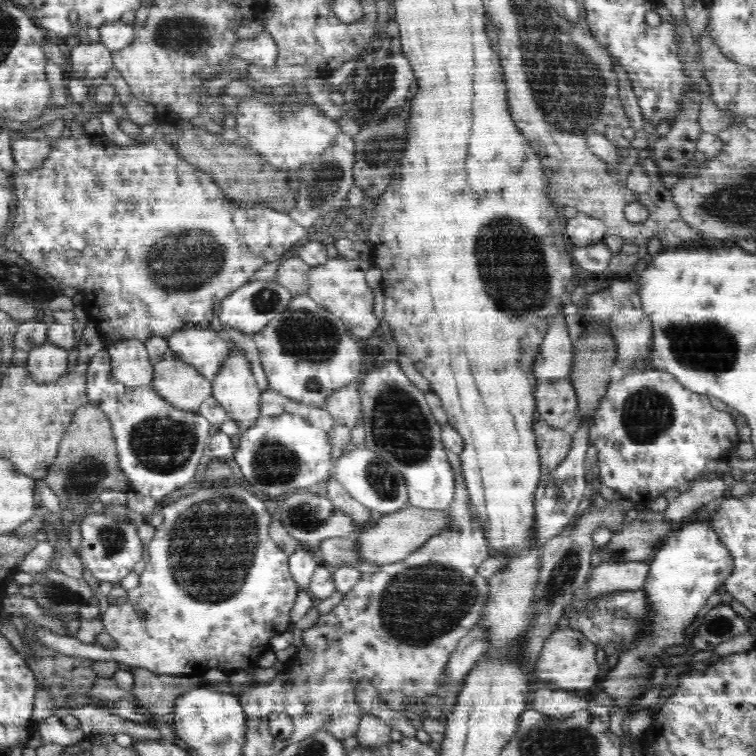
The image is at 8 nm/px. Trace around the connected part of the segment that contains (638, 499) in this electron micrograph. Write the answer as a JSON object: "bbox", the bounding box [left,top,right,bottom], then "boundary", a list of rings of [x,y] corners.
{"bbox":[589,368,741,507],"boundary":[[[654,368],[630,371],[619,382],[611,382],[592,419],[589,441],[598,450],[598,480],[635,507],[648,506],[652,500],[662,497],[666,490],[677,489],[686,481],[701,477],[706,472],[708,460],[723,459],[741,442],[739,429],[728,410],[717,410],[707,394],[688,390],[673,374]]]}

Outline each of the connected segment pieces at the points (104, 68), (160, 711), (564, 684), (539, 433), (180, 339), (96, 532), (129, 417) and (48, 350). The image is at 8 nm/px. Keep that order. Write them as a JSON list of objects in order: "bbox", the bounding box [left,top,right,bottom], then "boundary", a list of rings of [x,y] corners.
[{"bbox":[67,43,114,79],"boundary":[[[102,43],[78,44],[67,59],[70,65],[67,76],[71,79],[95,79],[104,77],[114,68],[113,52]]]},{"bbox":[129,667,202,717],"boundary":[[[131,667],[129,672],[134,676],[132,693],[136,701],[157,717],[170,714],[175,699],[183,692],[202,686],[198,678],[192,680],[188,676],[156,675],[138,667]]]},{"bbox":[533,627,599,690],"boundary":[[[572,627],[554,628],[554,632],[544,642],[542,652],[534,664],[533,680],[554,682],[556,688],[576,690],[576,688],[593,688],[598,681],[599,665],[595,662],[596,645],[591,643],[579,630]]]},{"bbox":[533,419,573,474],"boundary":[[[538,419],[534,423],[533,432],[538,446],[541,474],[550,474],[570,453],[573,437],[563,429],[550,427]]]},{"bbox":[167,328,232,380],"boundary":[[[186,328],[174,332],[172,336],[167,338],[168,348],[174,351],[178,359],[190,363],[196,367],[207,379],[213,380],[214,376],[218,374],[225,361],[229,360],[230,348],[232,348],[231,340],[222,340],[218,336],[219,332],[214,332],[210,328]]]},{"bbox":[78,512,146,583],"boundary":[[[90,512],[81,519],[81,547],[78,557],[88,565],[94,578],[102,583],[120,582],[124,577],[133,572],[137,562],[145,560],[146,546],[139,537],[137,526],[126,524],[125,517],[113,513]]]},{"bbox":[87,348,228,500],"boundary":[[[106,348],[90,358],[87,378],[89,402],[99,406],[109,418],[120,469],[127,476],[130,488],[134,488],[140,496],[160,500],[188,484],[194,478],[205,446],[212,438],[210,425],[220,428],[228,418],[227,412],[213,395],[204,400],[199,412],[195,413],[170,404],[151,385],[140,385],[132,390],[117,384]]]},{"bbox":[24,342,69,381],"boundary":[[[46,342],[29,350],[24,365],[29,367],[29,373],[35,381],[58,380],[69,370],[68,349]]]}]

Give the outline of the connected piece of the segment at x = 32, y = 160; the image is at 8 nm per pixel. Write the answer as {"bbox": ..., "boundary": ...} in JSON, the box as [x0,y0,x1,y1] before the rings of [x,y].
{"bbox":[12,138,55,171],"boundary":[[[21,138],[12,142],[12,157],[18,171],[28,171],[38,168],[42,162],[46,162],[46,156],[50,156],[50,150],[55,140]]]}

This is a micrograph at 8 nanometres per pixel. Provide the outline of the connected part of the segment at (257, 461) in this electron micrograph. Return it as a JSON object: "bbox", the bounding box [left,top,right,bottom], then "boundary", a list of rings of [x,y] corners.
{"bbox":[233,413,334,502],"boundary":[[[288,413],[277,417],[261,415],[257,422],[236,439],[233,455],[240,467],[245,484],[254,494],[278,502],[278,498],[332,477],[334,463],[331,460],[328,432],[311,426],[304,417]]]}

